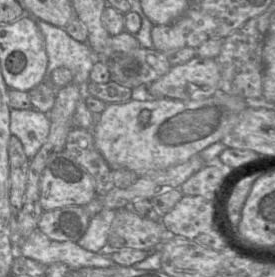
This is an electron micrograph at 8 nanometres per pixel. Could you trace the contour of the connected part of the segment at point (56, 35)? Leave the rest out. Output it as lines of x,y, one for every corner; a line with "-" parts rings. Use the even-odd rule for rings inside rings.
31,16
42,33
48,56
48,67
44,82
48,86
54,86
50,80
51,73
59,67
68,68
72,72
72,83
76,85
90,82
90,72
96,61
96,55
90,46
73,39
64,28

